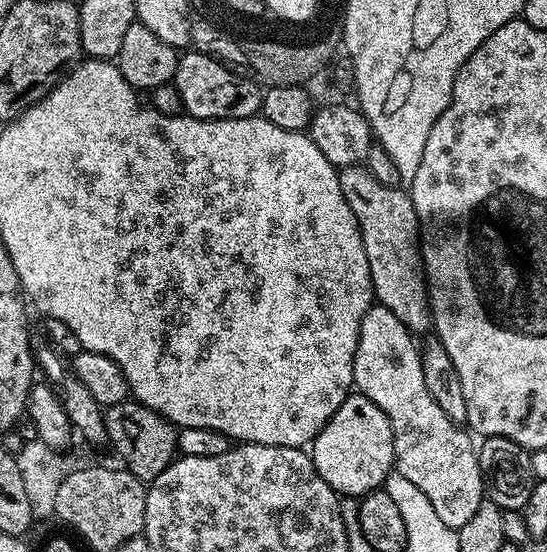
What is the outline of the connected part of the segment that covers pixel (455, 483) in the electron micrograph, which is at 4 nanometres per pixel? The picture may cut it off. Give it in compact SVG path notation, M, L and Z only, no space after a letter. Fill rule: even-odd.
M375 303L364 314L360 322L360 338L356 346L354 359L354 388L361 395L367 396L388 418L394 435L394 468L409 478L421 492L432 502L436 515L450 528L462 528L472 514L482 504L484 485L482 471L478 461L478 450L475 441L470 441L471 433L463 425L454 424L440 406L428 394L424 386L424 370L422 369L422 352L414 345L415 337L383 304Z

